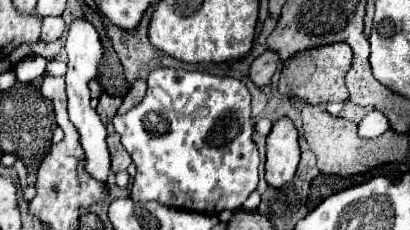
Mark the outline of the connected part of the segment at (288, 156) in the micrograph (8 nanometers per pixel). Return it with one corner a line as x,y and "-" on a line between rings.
280,118
266,138
266,182
276,188
290,182
298,162
298,132
290,118

